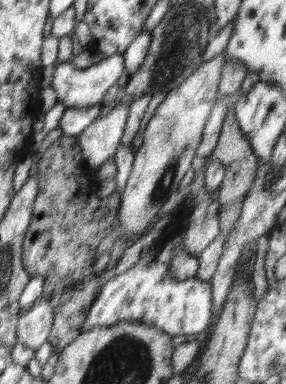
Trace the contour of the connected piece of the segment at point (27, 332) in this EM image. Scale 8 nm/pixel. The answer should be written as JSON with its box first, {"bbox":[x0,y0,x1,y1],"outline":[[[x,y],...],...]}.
{"bbox":[16,294,54,351],"outline":[[[46,294],[38,299],[29,311],[20,314],[16,325],[16,340],[35,351],[48,341],[53,322],[54,311],[50,298]]]}

